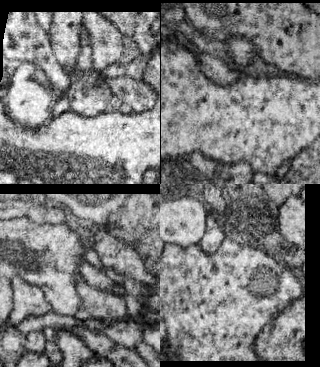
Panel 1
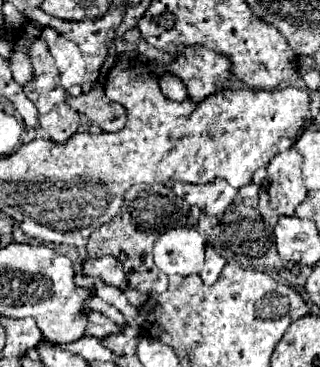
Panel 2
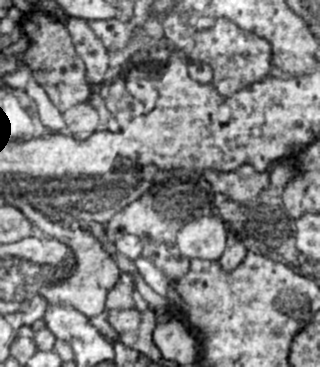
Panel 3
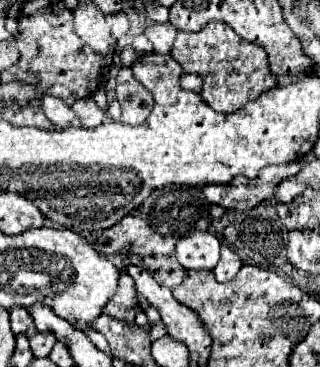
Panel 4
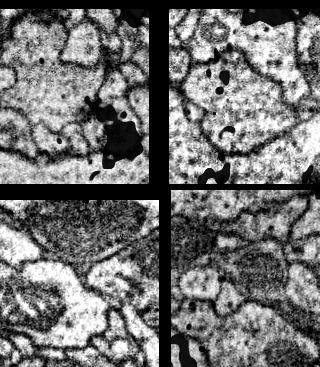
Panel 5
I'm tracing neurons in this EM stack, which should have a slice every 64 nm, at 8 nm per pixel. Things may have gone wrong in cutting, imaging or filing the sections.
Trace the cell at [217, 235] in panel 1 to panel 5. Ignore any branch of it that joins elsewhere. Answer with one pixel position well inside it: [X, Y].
[230, 300]

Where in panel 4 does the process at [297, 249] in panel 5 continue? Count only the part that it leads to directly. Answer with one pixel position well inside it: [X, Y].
[309, 210]

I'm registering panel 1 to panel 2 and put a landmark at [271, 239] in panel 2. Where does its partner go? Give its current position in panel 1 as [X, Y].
[274, 219]

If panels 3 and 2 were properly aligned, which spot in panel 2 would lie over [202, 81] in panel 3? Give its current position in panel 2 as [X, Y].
[172, 97]

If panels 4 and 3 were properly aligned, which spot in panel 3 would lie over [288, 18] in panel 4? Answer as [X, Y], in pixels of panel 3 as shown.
[293, 8]

